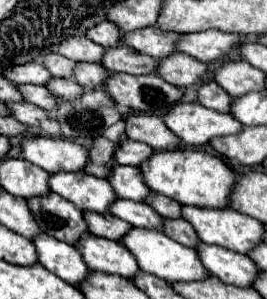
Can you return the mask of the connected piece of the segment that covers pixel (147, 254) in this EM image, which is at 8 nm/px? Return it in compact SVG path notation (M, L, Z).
M131 227L127 231L127 235L123 235L123 239L119 239L119 243L133 253L133 257L137 259L137 265L141 271L151 273L167 283L175 283L175 281L199 281L205 279L209 273L207 269L203 269L197 253L191 247L185 247L173 239L169 239L167 235L163 235L157 229L139 229L139 227Z

